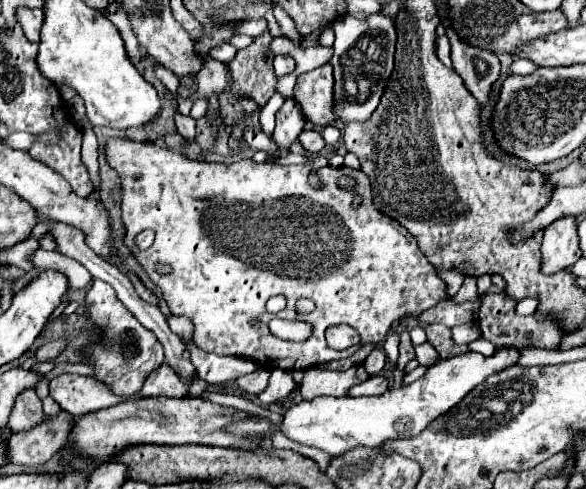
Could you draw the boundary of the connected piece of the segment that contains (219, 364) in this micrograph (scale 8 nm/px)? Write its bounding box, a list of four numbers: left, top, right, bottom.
[188,342,258,383]

